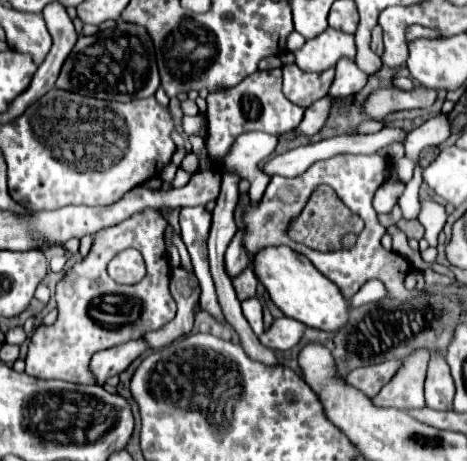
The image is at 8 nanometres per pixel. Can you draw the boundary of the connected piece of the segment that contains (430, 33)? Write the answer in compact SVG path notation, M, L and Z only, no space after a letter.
M413 24L413 26L407 28L405 38L407 38L407 42L413 42L413 40L417 40L417 38L441 38L441 32L435 30L435 28L427 28L427 26L417 26L417 24Z

